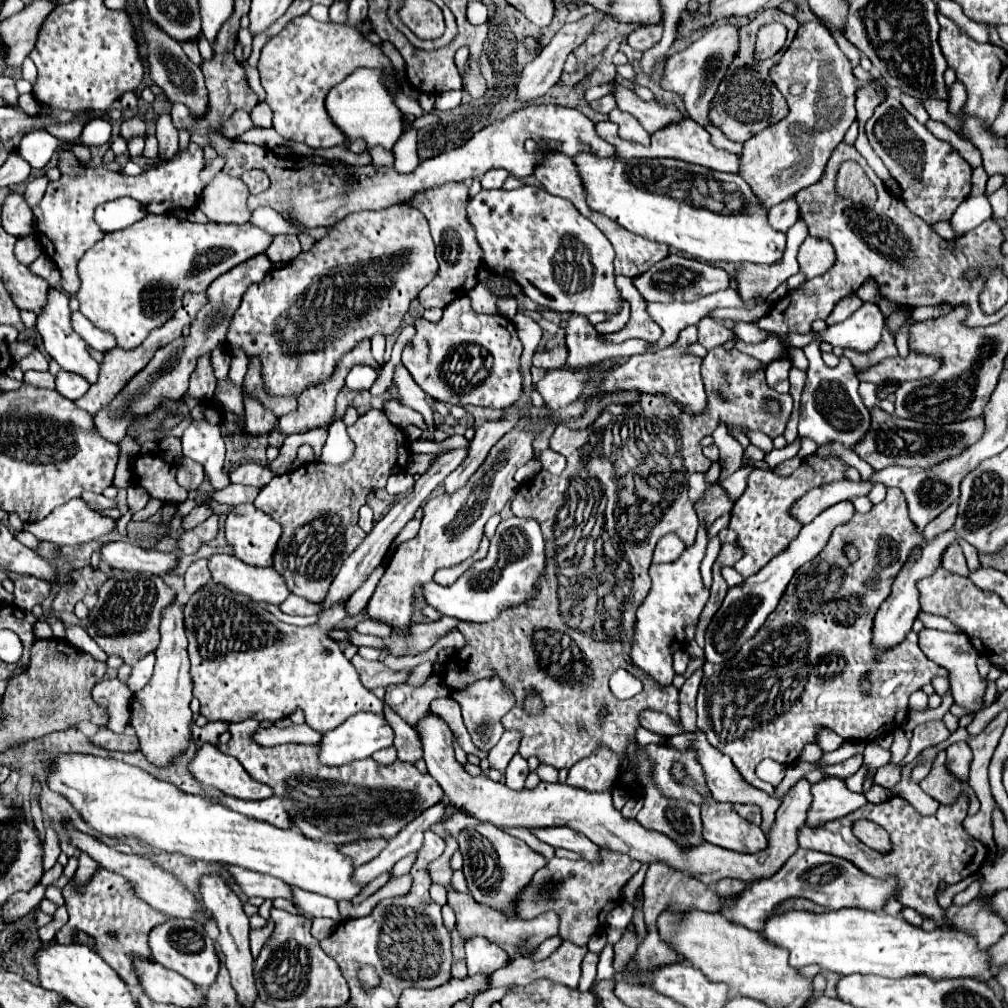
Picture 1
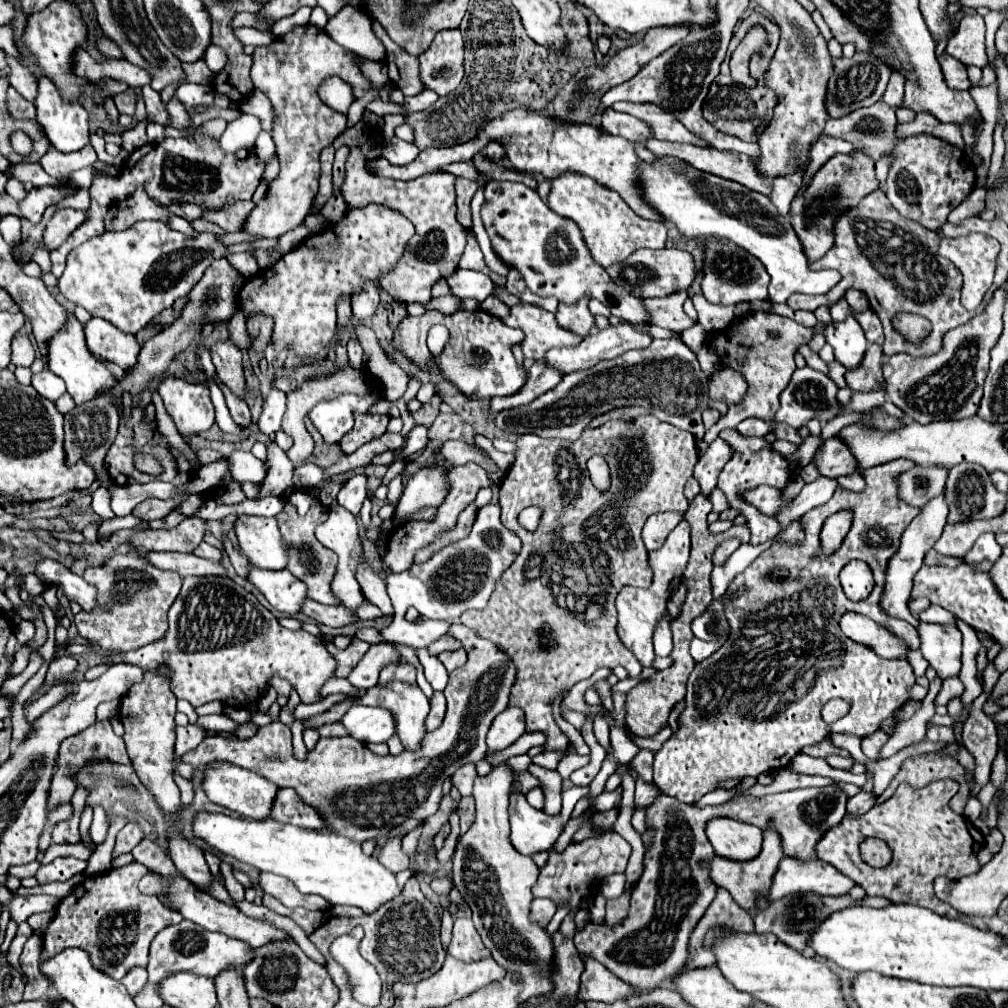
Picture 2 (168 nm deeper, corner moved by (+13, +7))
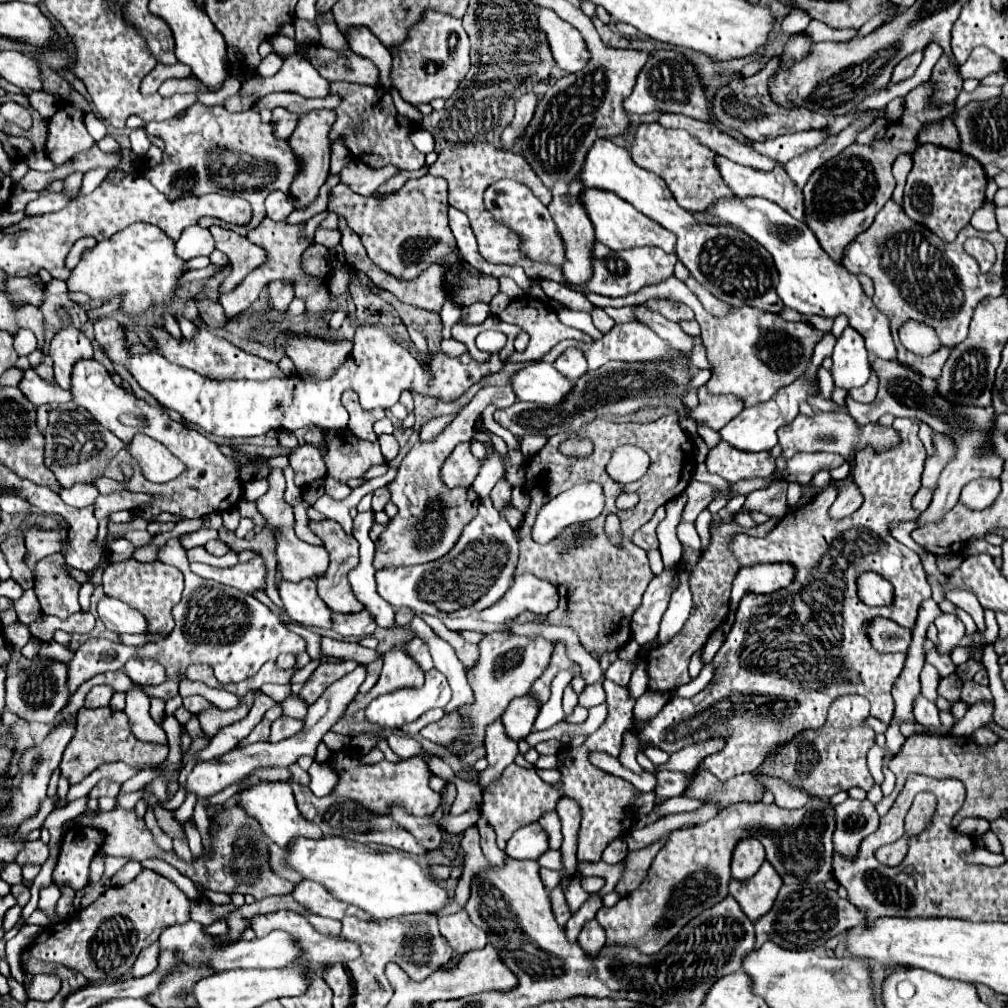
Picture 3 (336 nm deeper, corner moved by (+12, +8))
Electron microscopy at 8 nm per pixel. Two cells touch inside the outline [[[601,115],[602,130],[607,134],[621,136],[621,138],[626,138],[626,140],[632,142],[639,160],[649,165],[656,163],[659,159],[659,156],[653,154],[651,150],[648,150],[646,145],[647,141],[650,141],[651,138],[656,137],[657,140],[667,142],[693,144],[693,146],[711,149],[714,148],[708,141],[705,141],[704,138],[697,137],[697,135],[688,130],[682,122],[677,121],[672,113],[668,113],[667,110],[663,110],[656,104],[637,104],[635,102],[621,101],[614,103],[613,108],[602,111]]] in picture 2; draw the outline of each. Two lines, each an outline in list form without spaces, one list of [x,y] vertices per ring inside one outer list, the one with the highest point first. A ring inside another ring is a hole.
[[[621,101],[614,103],[613,109],[616,109],[617,112],[636,116],[639,120],[643,120],[643,122],[649,124],[657,140],[714,148],[704,138],[697,137],[682,122],[677,121],[672,113],[668,113],[667,110],[663,110],[656,104],[637,104],[635,102]]]
[[[610,108],[601,113],[602,130],[612,136],[621,136],[632,142],[636,154],[641,162],[649,165],[656,163],[659,156],[648,150],[647,141],[655,138],[652,127],[643,120],[639,120],[636,116],[617,112],[616,109]]]

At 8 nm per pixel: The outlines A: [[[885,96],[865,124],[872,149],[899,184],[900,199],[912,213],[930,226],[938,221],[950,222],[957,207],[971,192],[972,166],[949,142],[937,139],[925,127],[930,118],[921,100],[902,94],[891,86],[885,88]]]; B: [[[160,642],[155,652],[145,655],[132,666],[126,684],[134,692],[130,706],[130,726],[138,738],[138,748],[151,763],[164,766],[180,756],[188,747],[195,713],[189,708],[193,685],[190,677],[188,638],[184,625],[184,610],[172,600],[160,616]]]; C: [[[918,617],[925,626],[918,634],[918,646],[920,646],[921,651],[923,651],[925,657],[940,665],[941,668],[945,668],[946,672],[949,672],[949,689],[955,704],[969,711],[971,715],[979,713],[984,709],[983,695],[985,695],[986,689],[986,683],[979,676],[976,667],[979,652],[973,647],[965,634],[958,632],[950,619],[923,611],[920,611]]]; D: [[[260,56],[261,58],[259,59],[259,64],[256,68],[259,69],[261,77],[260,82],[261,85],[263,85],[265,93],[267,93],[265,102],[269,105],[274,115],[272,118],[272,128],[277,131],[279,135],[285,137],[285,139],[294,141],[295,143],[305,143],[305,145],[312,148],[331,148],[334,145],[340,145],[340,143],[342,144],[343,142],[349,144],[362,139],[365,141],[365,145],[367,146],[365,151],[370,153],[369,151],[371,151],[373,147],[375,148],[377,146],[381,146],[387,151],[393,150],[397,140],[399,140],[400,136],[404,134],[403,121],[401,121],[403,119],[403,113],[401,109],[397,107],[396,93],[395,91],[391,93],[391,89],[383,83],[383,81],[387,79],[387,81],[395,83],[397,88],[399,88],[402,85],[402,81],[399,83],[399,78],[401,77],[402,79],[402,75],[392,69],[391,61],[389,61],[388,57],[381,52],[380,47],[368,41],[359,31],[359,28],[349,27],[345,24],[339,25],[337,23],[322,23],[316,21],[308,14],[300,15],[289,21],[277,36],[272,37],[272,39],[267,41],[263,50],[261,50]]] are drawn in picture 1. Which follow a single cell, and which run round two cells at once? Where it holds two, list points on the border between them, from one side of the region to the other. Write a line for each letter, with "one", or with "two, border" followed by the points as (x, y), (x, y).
A: two, border (902, 94), (899, 97), (900, 102), (925, 125)
B: two, border (155, 652), (152, 674), (144, 685), (134, 692)
C: two, border (925, 628), (941, 630), (957, 632)
D: two, border (391, 69), (358, 67), (326, 93), (326, 112), (344, 134), (346, 141)

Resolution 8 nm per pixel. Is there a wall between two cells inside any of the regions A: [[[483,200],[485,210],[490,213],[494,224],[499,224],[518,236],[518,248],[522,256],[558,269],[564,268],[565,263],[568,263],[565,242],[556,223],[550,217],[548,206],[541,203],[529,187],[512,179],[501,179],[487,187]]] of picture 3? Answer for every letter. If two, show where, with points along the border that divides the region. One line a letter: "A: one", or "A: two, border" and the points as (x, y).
A: one

